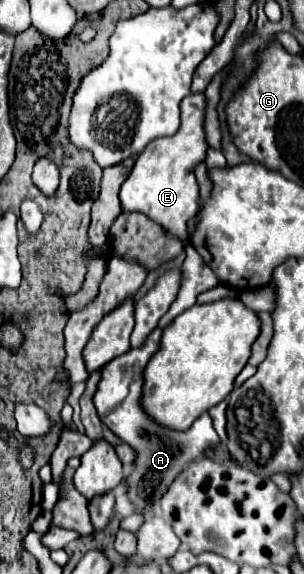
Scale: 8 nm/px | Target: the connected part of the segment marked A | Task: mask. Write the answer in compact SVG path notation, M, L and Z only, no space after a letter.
M154 329L150 337L146 339L144 347L140 349L130 349L122 357L112 359L100 369L100 381L98 389L94 393L94 405L100 415L100 421L124 443L128 443L134 453L134 471L126 477L126 495L128 501L132 503L134 511L150 517L154 511L154 505L162 499L164 491L168 491L170 483L192 463L198 459L204 459L208 449L216 449L220 445L218 433L214 431L210 423L210 415L204 413L198 421L188 431L174 431L166 429L160 423L154 423L148 415L144 415L142 409L142 383L144 383L144 369L150 361L150 357L158 351L160 347L160 337L162 331Z

